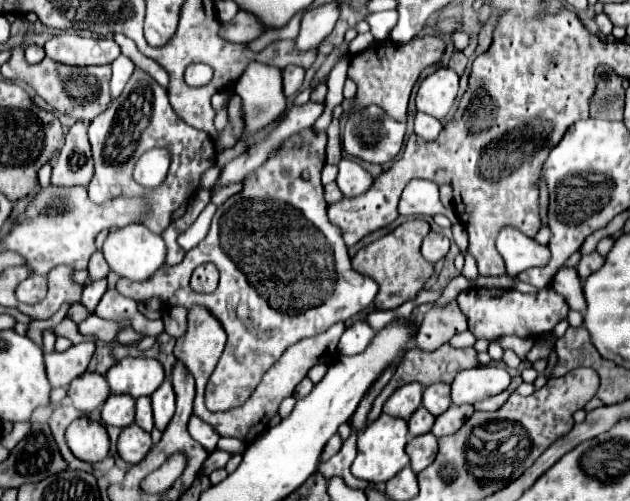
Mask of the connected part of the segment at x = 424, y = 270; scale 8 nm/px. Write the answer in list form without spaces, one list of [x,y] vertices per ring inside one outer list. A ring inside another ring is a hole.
[[[424,219],[404,221],[394,231],[390,231],[390,235],[384,235],[378,241],[368,243],[352,257],[352,267],[362,275],[370,275],[378,283],[380,291],[374,299],[378,309],[396,309],[408,299],[414,299],[416,293],[424,287],[426,279],[432,275],[432,263],[428,263],[420,255],[420,245],[428,231],[430,225]]]

